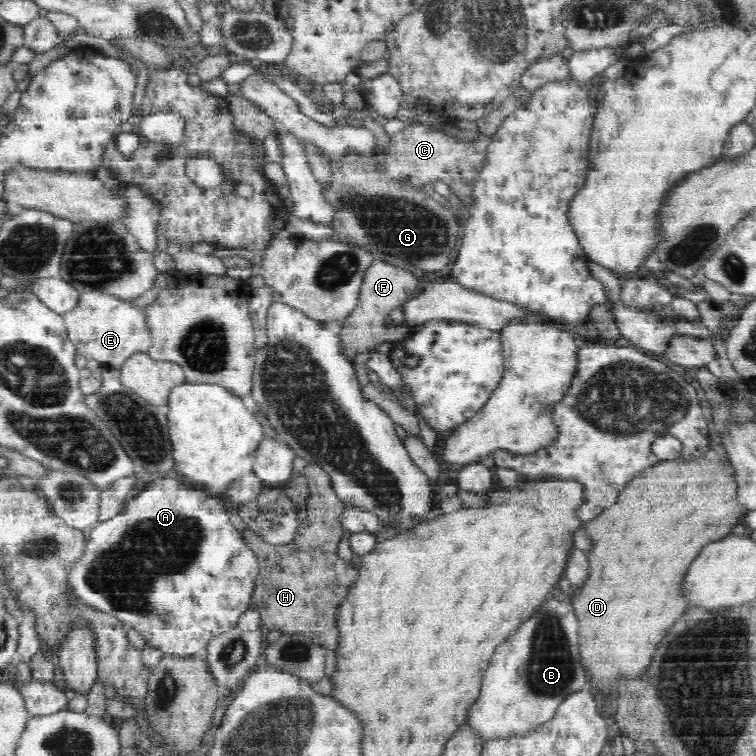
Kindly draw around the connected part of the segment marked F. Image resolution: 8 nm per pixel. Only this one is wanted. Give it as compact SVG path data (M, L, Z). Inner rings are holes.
M378 259L373 260L364 271L355 307L342 321L341 331L337 335L342 357L352 361L357 355L370 353L383 343L394 344L406 338L406 334L412 330L411 326L387 325L385 320L393 308L412 298L412 292L418 288L418 284L418 279L412 273L402 268L394 268L389 263L384 264Z

